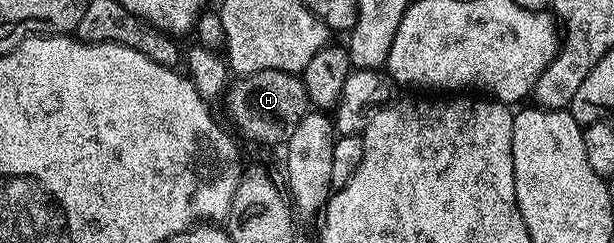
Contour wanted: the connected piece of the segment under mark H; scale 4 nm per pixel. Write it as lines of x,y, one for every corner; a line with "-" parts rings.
269,69
268,71
256,71
247,73
235,84
229,86
224,99
229,103
228,113
231,121
234,123
237,131
250,141
259,141
262,145
285,146
289,137
300,123
303,116
308,112
308,102
306,100
306,88
302,86
301,76

